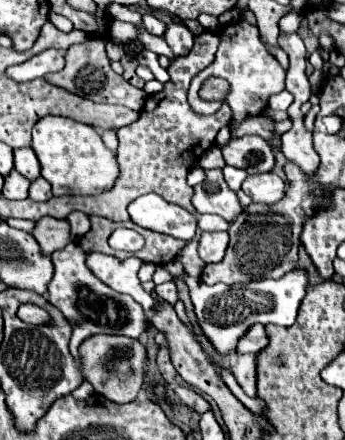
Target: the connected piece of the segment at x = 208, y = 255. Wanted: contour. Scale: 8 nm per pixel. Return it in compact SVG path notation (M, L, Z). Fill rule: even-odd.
M220 231L220 233L202 233L200 237L200 257L204 263L218 263L228 247L228 233Z

